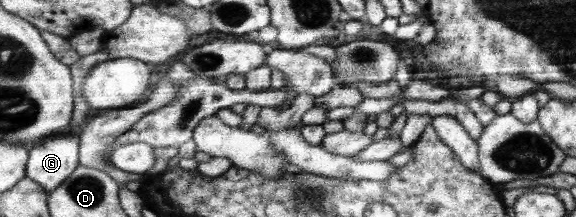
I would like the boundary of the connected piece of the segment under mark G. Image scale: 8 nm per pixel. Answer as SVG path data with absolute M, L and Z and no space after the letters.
M78 134L55 136L37 143L31 149L28 177L42 184L48 192L54 192L81 167L81 137Z

